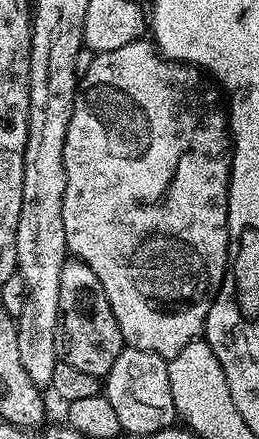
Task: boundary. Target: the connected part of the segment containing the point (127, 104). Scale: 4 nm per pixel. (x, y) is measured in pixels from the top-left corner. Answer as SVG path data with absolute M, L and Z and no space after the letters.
M140 38L129 42L129 46L120 46L117 50L100 52L94 57L95 61L91 65L86 65L79 82L79 91L75 93L75 105L73 106L73 118L69 118L69 134L65 134L65 202L63 203L63 221L65 222L65 242L67 251L72 257L89 266L93 274L101 282L105 290L105 298L109 298L109 306L113 310L113 318L117 318L117 326L123 335L123 343L128 348L140 348L149 350L153 354L164 358L170 358L181 354L189 342L200 339L204 335L207 327L207 315L209 306L213 306L215 296L219 293L219 288L223 284L223 275L227 272L229 263L227 251L229 250L229 182L231 181L231 130L229 127L229 112L225 107L224 97L220 89L200 69L195 65L186 63L182 60L166 60L164 56L159 55L159 49L155 47L150 39Z

